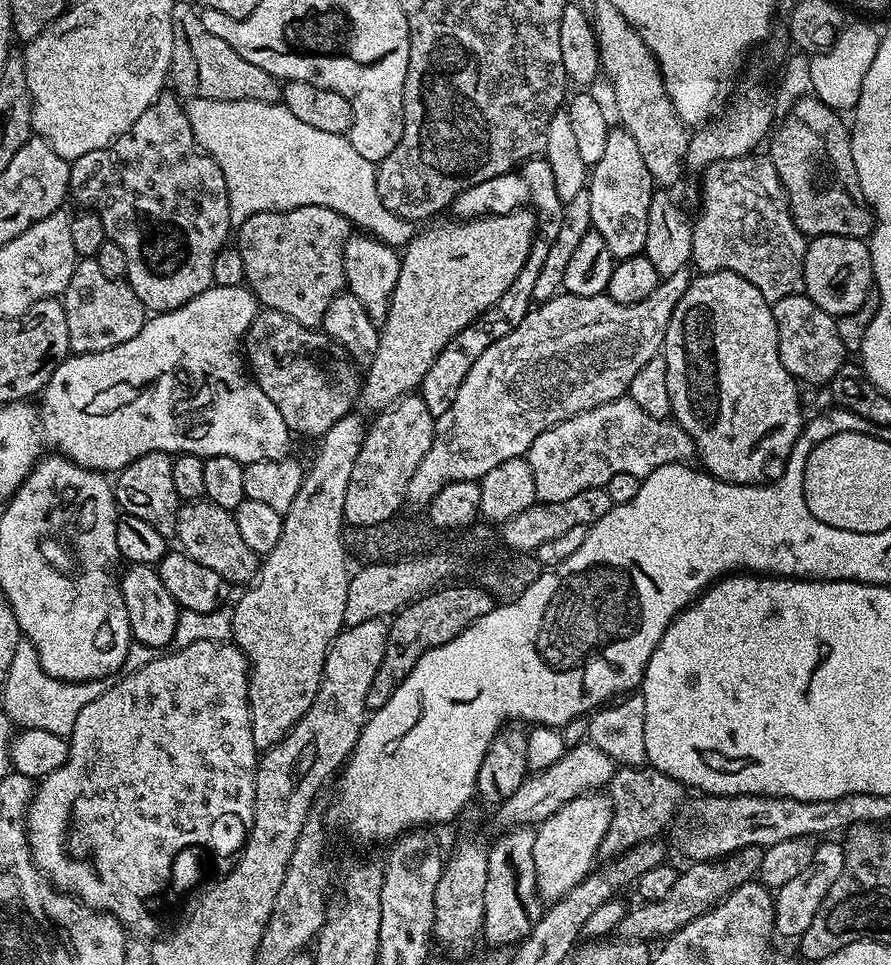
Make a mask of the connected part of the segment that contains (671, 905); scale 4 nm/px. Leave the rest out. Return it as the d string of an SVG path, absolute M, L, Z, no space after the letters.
M744 847L728 857L717 861L693 861L688 868L677 875L674 886L666 894L666 898L641 903L640 907L631 907L619 922L616 932L623 941L651 941L652 938L667 938L684 925L688 925L702 913L708 912L713 905L720 903L738 886L749 883L757 877L761 868L764 849L760 847Z

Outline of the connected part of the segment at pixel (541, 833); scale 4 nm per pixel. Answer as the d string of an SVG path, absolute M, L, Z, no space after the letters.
M593 790L574 798L574 802L566 802L562 810L550 814L550 818L539 824L534 840L534 874L536 894L541 901L562 899L578 886L578 882L588 877L600 856L600 843L610 826L611 817L611 799L603 791Z

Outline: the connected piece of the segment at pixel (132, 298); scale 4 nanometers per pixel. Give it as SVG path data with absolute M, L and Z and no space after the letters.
M95 258L77 259L74 274L62 294L62 303L66 310L66 330L70 334L68 351L78 356L130 342L142 330L146 319L144 303L134 294L127 279L110 278Z

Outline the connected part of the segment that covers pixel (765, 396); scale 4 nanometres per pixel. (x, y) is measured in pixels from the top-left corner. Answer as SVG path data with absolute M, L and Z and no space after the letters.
M705 272L697 275L689 284L686 294L674 306L674 314L670 314L670 326L666 326L666 338L662 355L666 358L666 386L670 386L670 402L675 423L680 425L696 447L696 456L701 460L703 471L718 480L726 480L730 484L770 484L784 473L788 456L792 453L794 442L798 442L800 431L806 423L806 416L800 413L800 388L795 376L791 376L782 366L782 358L778 354L778 326L774 322L772 305L746 278L733 272Z

